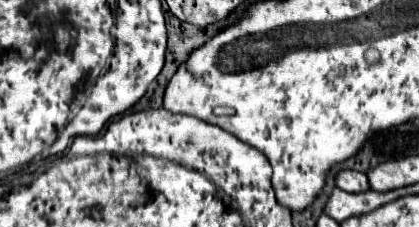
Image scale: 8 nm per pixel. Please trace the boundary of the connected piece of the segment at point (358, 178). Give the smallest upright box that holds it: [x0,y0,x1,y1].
[334,169,368,193]

